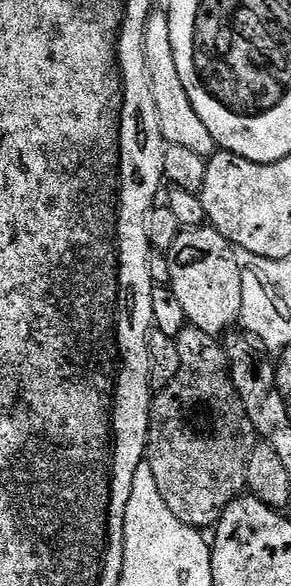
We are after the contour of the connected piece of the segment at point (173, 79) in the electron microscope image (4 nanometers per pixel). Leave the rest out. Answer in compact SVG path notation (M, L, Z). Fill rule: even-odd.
M149 22L144 31L144 53L148 63L148 77L154 94L154 106L158 106L160 129L165 141L171 144L192 148L199 156L208 158L217 151L216 139L206 126L206 122L198 116L198 110L190 102L186 94L186 86L182 86L182 78L178 78L178 66L174 62L174 46L170 46L170 26L166 22Z

